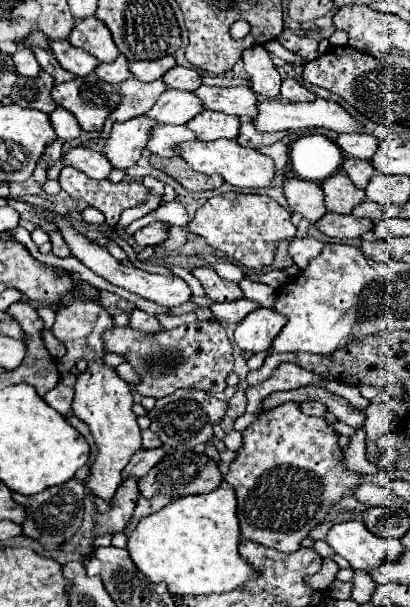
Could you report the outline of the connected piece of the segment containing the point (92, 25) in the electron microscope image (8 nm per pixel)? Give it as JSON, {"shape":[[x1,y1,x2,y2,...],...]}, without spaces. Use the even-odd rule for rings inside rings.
{"shape":[[94,16,80,20,74,26,74,30,68,36,68,42,76,48,86,50,100,62,114,62,116,56,120,54,116,50,116,44,112,42,112,34,108,34,108,28,104,26,104,22,100,22]]}

